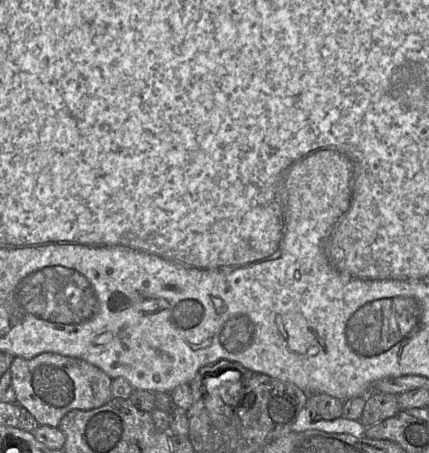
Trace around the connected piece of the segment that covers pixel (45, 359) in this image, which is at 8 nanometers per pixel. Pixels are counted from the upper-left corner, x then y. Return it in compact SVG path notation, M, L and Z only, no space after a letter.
M50 352L38 354L31 359L14 357L9 371L16 395L16 404L28 410L39 425L58 428L61 419L71 410L92 410L112 399L111 385L113 379L101 369L79 358Z

